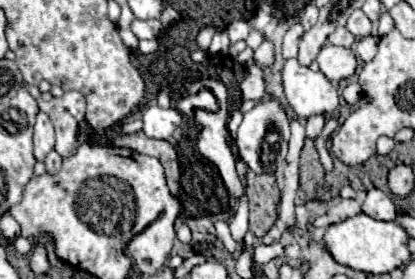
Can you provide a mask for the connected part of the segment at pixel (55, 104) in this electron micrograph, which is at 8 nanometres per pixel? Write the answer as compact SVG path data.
M70 90L70 92L64 92L64 96L60 98L50 98L50 100L38 98L38 106L54 122L54 128L56 128L54 150L62 158L70 156L76 148L78 124L84 120L84 114L86 114L86 98L80 92Z

